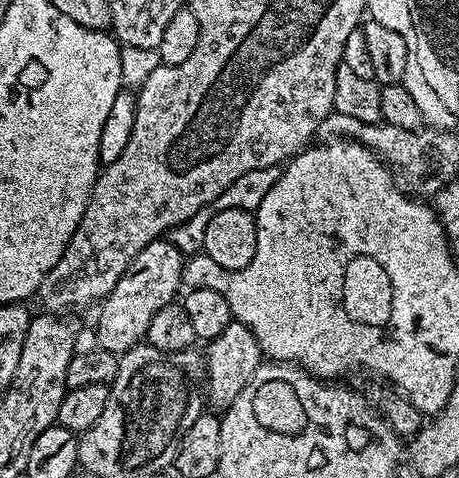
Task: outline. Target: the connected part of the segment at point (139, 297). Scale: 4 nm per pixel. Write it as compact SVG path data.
M168 239L147 243L147 247L143 247L143 251L133 257L132 263L115 283L113 290L100 302L101 314L95 322L100 348L120 355L142 344L155 311L174 304L176 297L173 296L177 289L182 288L181 272L185 263L186 258Z

